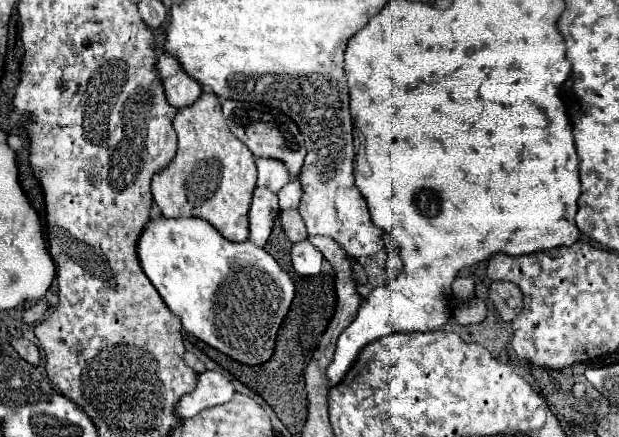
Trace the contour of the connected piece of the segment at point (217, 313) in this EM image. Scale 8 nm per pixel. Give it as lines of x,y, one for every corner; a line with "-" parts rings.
158,217
150,219
142,229
142,235
136,243
136,253
142,271
158,289
168,309
182,319
182,327
190,335
244,365
260,365
272,357
278,327
292,303
294,283
288,273
276,263
276,259
262,247
250,241
228,241
208,221
198,217

